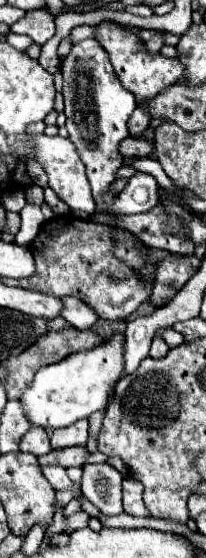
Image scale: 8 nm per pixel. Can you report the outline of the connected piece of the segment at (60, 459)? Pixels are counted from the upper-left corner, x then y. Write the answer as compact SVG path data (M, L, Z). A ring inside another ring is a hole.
M85 447L57 449L57 451L51 451L49 455L39 457L39 465L41 467L45 467L45 465L61 465L65 469L69 469L69 467L81 467L85 463L85 453L87 453Z

